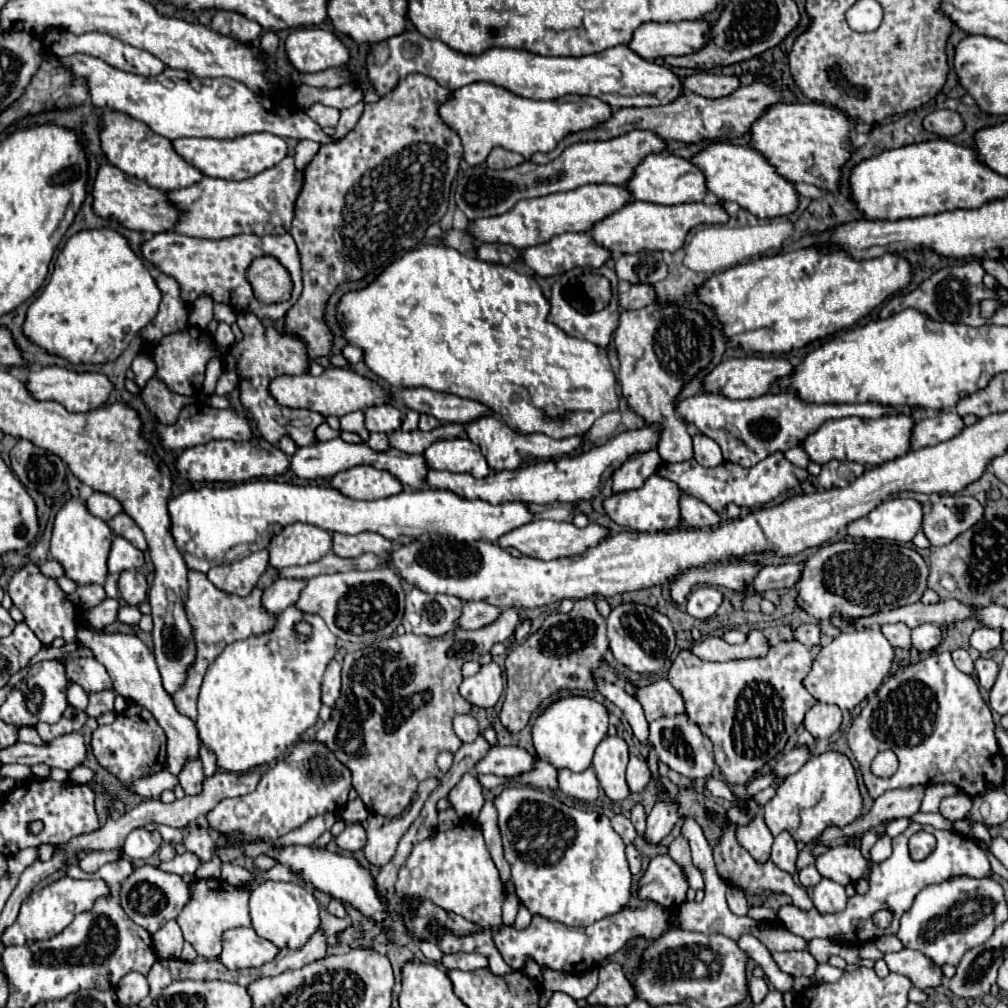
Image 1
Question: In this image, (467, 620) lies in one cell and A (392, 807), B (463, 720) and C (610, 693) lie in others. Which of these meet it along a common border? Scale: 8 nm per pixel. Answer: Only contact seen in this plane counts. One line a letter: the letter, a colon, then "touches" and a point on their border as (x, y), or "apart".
A: touches (480, 626)
B: apart
C: apart

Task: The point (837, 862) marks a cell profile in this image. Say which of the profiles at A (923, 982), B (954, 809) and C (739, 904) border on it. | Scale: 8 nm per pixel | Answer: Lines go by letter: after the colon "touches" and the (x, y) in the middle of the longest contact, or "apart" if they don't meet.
A: apart
B: apart
C: apart

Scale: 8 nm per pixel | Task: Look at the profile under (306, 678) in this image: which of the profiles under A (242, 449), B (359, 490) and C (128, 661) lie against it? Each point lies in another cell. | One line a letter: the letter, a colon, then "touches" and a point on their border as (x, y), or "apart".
A: apart
B: apart
C: touches (197, 733)

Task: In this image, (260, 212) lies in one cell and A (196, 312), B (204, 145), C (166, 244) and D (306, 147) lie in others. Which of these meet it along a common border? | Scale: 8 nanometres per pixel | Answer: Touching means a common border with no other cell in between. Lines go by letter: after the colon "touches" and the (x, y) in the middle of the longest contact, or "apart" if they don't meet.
A: apart
B: touches (251, 177)
C: touches (229, 237)
D: touches (294, 160)

